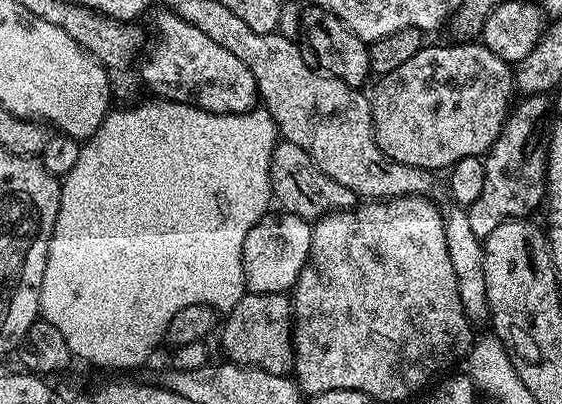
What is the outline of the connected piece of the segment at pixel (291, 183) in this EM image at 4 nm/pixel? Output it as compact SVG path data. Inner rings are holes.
M282 140L275 146L272 152L272 164L270 165L270 193L273 201L278 202L283 211L295 214L307 220L317 220L330 214L333 210L349 210L355 205L356 195L352 188L344 188L344 184L336 184L300 148L300 144Z

